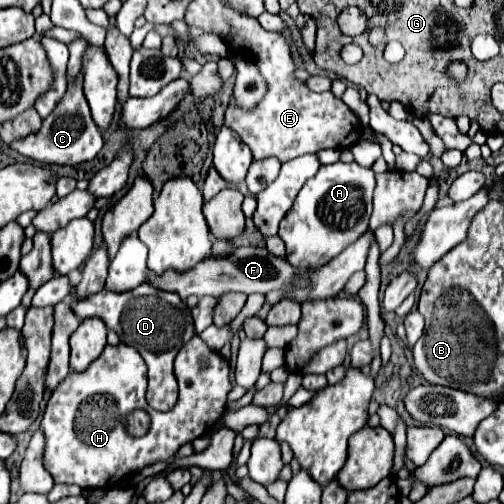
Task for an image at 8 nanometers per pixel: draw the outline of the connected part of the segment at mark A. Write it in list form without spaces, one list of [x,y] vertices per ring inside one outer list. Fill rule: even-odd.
[[[356,161],[322,165],[318,173],[304,183],[294,205],[280,221],[278,237],[286,243],[286,259],[298,269],[318,269],[332,261],[356,237],[368,231],[372,213],[372,191],[376,187],[374,171]]]

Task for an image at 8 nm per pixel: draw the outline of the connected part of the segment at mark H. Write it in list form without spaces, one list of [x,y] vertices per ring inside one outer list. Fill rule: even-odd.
[[[194,335],[176,355],[174,375],[178,379],[180,395],[178,395],[176,405],[170,411],[162,413],[162,411],[154,411],[146,403],[146,385],[148,385],[146,365],[140,353],[132,349],[130,345],[124,345],[124,343],[116,347],[106,345],[102,351],[102,357],[92,361],[92,365],[84,373],[70,371],[68,377],[60,381],[60,385],[52,391],[46,403],[44,417],[42,417],[42,431],[46,435],[44,467],[54,477],[54,483],[72,483],[72,485],[80,485],[82,489],[84,487],[86,489],[116,487],[120,481],[124,481],[132,473],[148,465],[154,465],[158,461],[172,459],[182,445],[192,443],[196,437],[208,433],[222,419],[226,411],[226,395],[232,389],[228,361],[220,353],[210,351],[204,345],[204,341],[200,341],[200,337]],[[136,407],[146,407],[146,413],[150,415],[150,429],[142,437],[132,437],[124,429],[124,417],[130,415]]]

